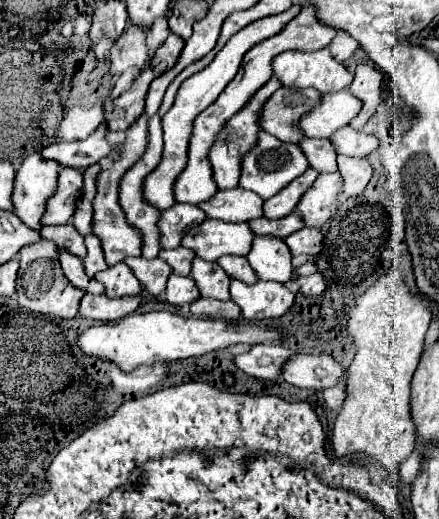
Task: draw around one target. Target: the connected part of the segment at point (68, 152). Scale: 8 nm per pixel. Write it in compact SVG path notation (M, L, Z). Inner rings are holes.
M104 121L100 123L100 127L84 141L62 141L56 145L50 145L42 151L44 159L54 159L58 161L62 167L76 167L76 169L86 169L88 165L98 163L100 159L116 153L118 147L114 147L108 139L106 139L108 127L104 125Z

